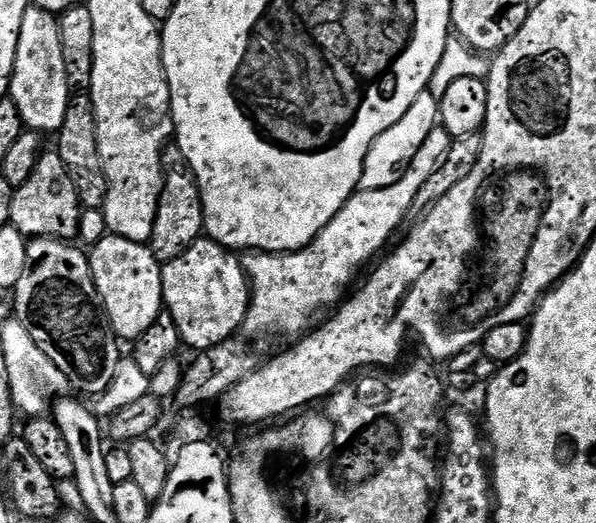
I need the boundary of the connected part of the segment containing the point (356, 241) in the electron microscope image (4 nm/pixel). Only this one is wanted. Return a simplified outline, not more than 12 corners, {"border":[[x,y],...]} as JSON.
{"border":[[451,133],[356,190],[305,248],[244,253],[251,338],[297,336],[415,210]]}

